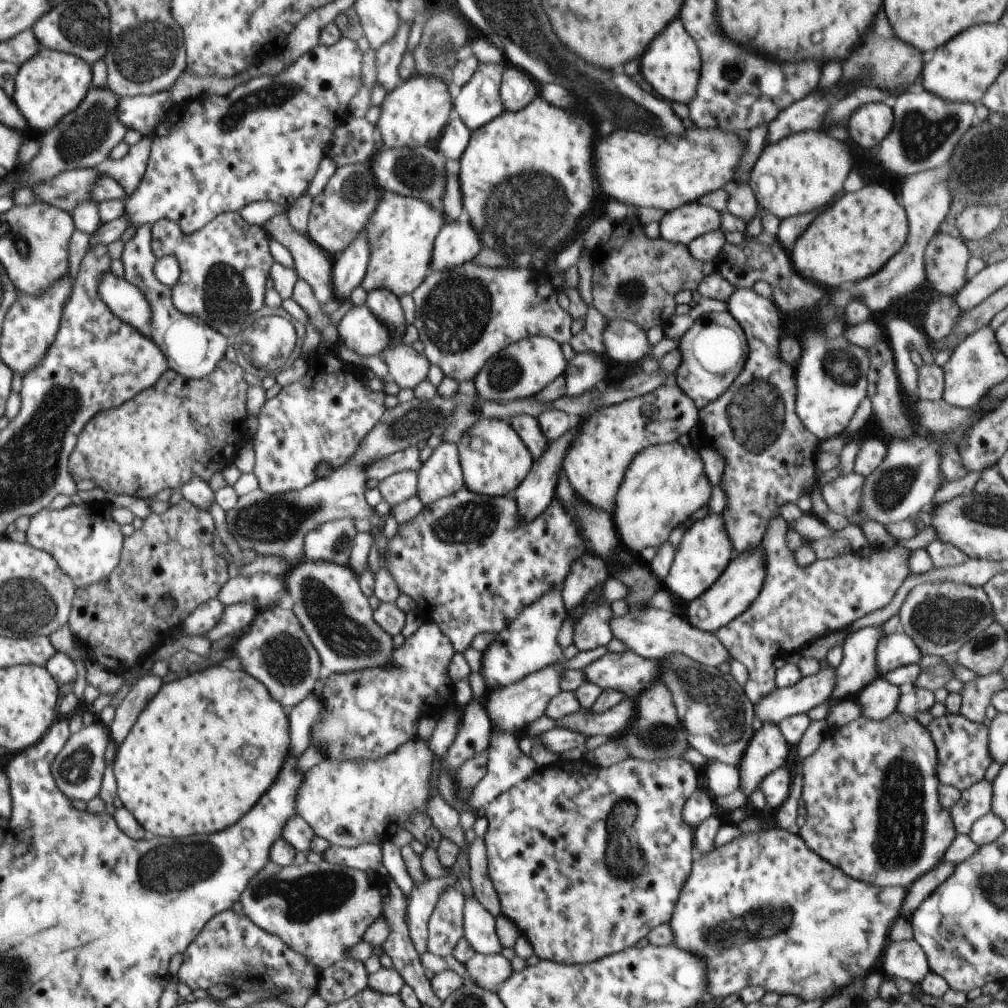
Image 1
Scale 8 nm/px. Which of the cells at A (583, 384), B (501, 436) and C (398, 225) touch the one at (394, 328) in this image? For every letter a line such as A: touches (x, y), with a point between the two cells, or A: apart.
A: apart
B: apart
C: touches (385, 289)

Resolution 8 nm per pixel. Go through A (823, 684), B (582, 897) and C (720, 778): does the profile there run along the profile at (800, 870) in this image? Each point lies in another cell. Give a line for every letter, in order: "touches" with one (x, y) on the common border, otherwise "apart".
A: apart
B: touches (682, 886)
C: apart

